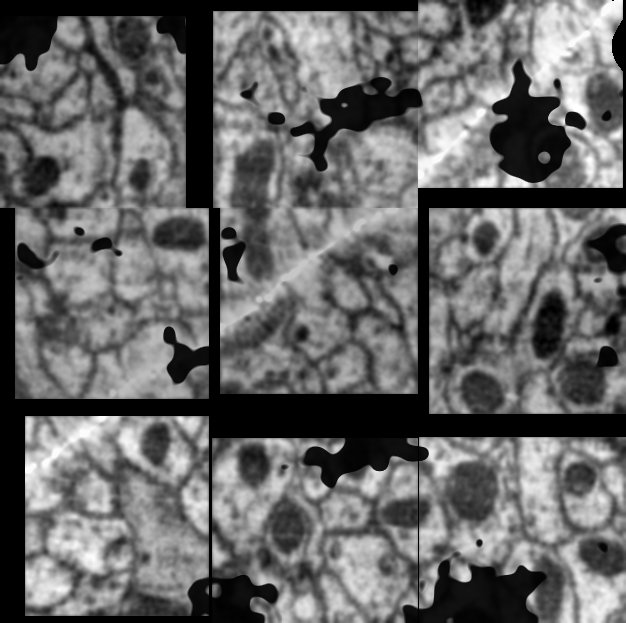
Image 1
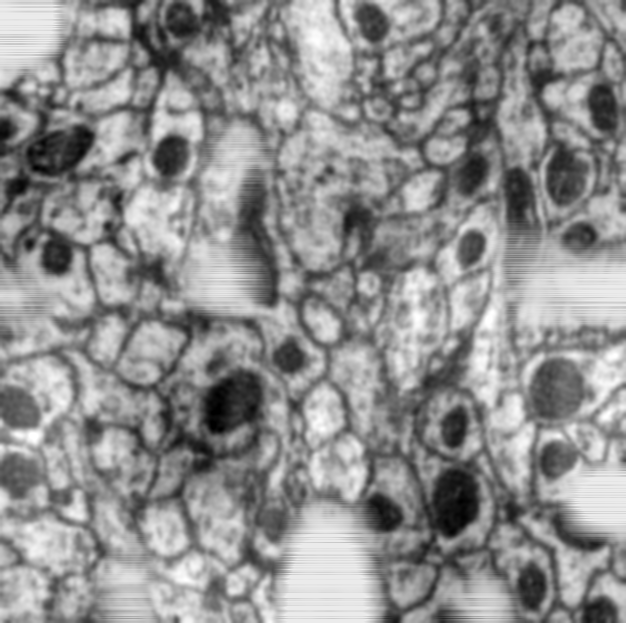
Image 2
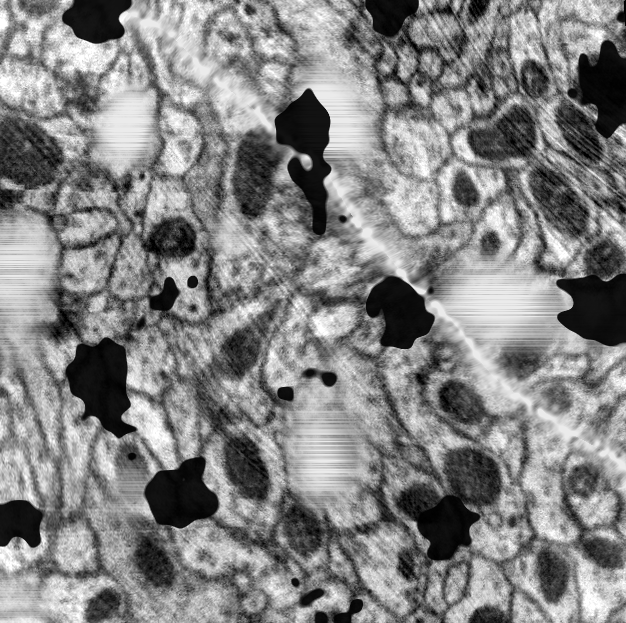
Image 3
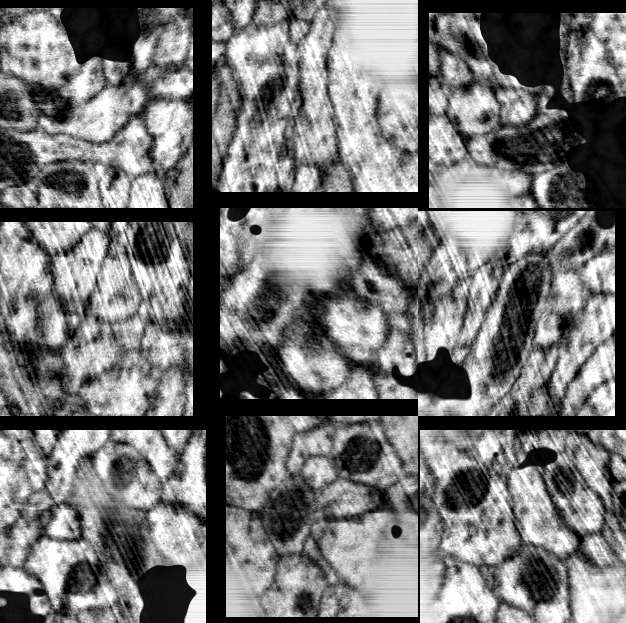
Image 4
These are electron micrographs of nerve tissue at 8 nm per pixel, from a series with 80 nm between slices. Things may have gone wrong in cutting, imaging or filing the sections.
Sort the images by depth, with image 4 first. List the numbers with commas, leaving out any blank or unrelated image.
4, 3, 1, 2

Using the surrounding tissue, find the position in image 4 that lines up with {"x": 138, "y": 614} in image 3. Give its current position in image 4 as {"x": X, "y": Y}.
{"x": 112, "y": 589}

